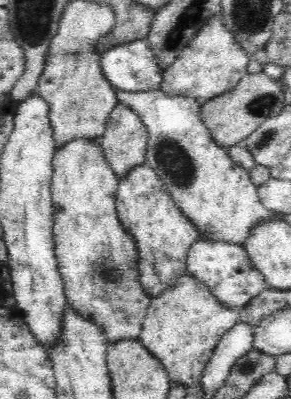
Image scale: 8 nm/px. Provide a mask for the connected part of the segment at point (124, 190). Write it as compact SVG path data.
M149 165L137 166L127 180L118 184L116 209L122 229L135 241L139 253L139 282L149 299L158 298L165 290L179 285L188 274L188 255L198 232L192 222L170 201L161 179Z

